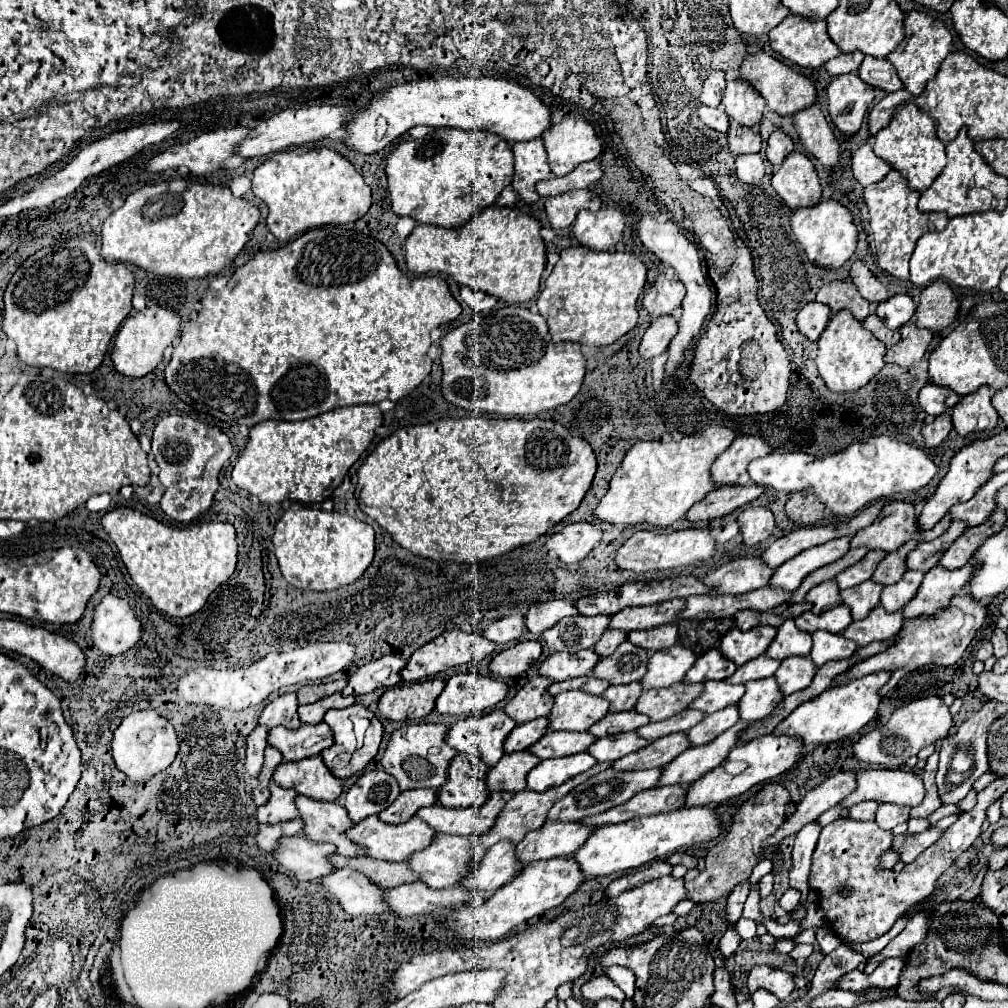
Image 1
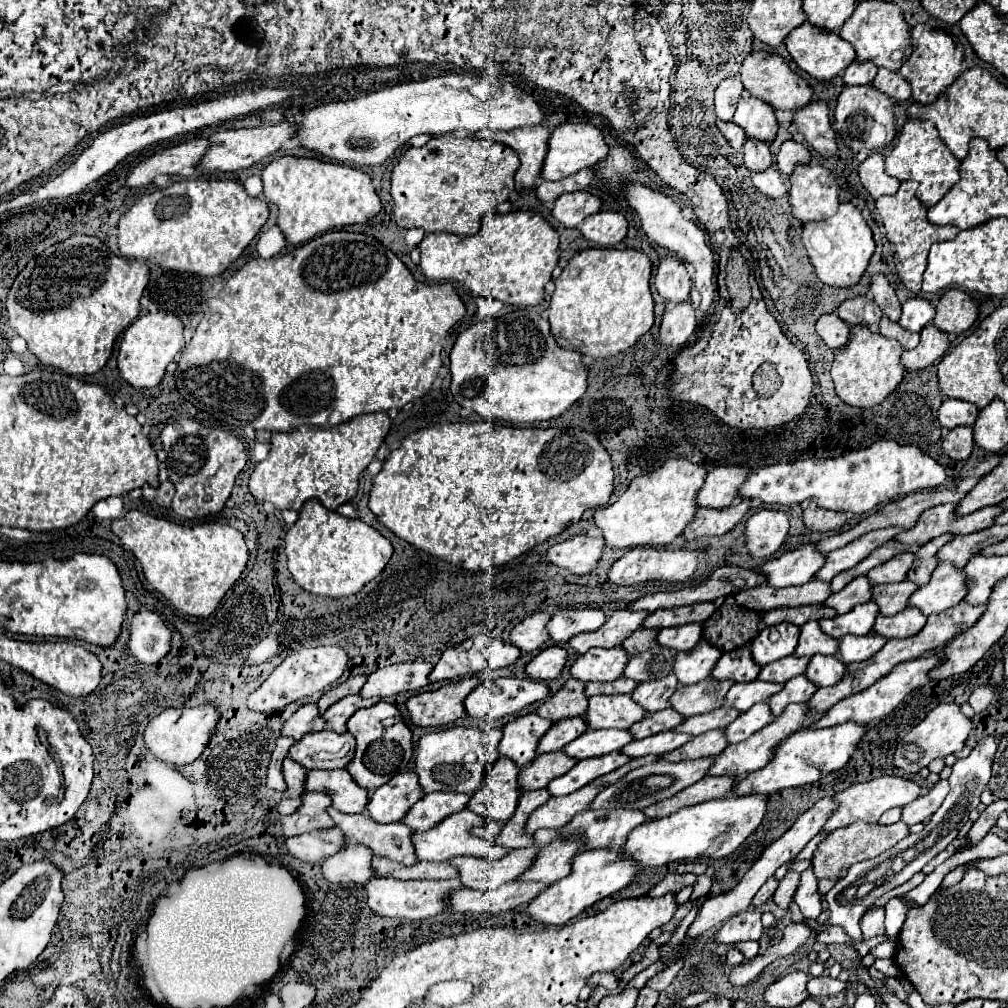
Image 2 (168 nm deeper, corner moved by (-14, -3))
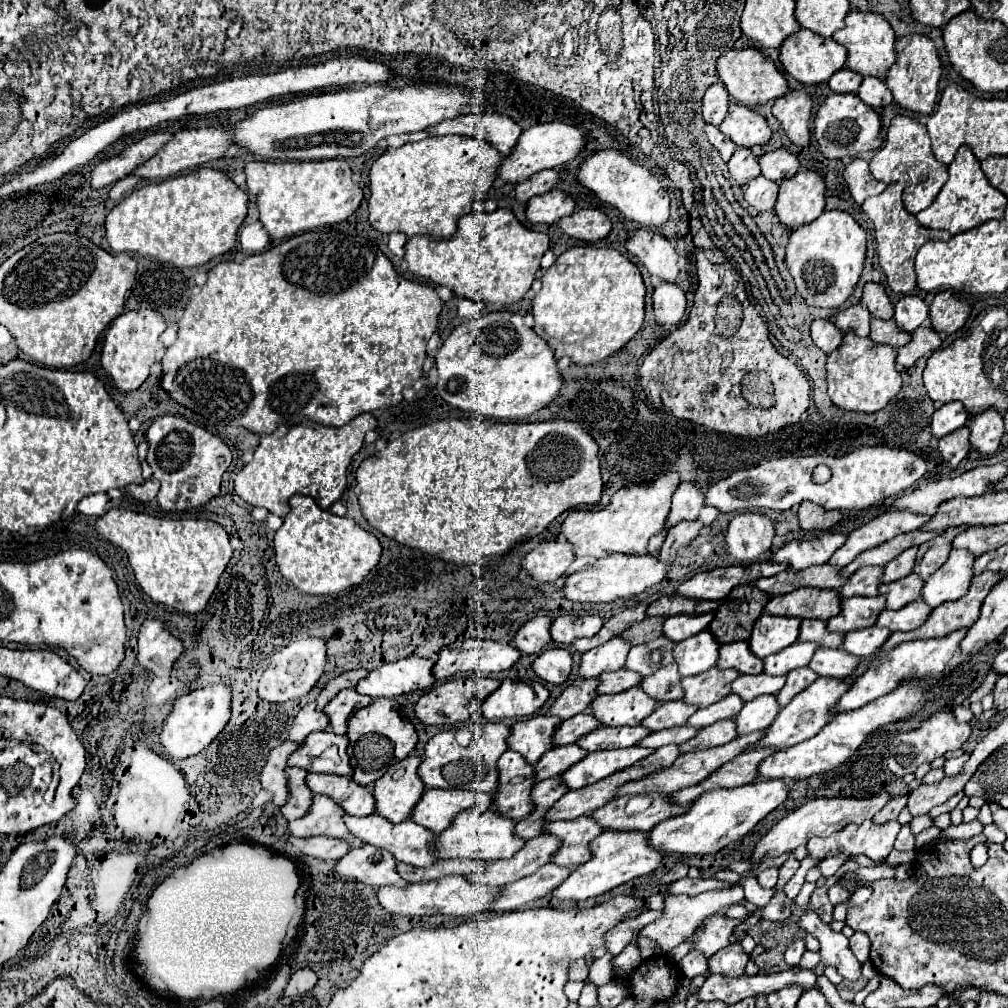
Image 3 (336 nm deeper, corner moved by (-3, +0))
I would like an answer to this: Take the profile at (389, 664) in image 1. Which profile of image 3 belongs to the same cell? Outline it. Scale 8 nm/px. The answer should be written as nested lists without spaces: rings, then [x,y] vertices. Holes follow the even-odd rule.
[[[402,658],[388,662],[376,670],[372,670],[366,678],[356,684],[356,692],[372,696],[372,698],[394,698],[400,694],[408,694],[414,690],[424,690],[434,684],[434,676],[430,674],[434,662],[424,658]]]

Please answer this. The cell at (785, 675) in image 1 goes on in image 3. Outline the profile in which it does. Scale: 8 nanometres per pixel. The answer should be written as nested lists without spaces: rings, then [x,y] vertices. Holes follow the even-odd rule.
[[[818,648],[808,666],[822,678],[846,678],[846,674],[852,674],[858,662],[860,658],[852,658],[852,654],[844,654],[840,648]]]

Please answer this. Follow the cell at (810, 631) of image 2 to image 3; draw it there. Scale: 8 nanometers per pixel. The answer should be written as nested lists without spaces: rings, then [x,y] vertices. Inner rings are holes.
[[[802,620],[798,642],[816,642],[824,648],[840,648],[844,634],[832,634],[822,620]]]

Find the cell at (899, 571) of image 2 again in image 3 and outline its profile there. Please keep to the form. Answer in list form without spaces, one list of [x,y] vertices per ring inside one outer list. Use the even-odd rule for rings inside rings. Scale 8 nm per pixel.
[[[912,546],[908,550],[904,550],[898,558],[888,562],[884,566],[884,572],[882,572],[882,582],[894,582],[894,580],[900,580],[900,578],[908,576],[912,572],[912,568],[914,568],[916,552],[918,552],[918,548]]]

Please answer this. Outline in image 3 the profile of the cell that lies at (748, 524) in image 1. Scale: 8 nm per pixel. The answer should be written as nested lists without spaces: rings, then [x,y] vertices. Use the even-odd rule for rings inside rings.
[[[744,512],[730,520],[726,544],[730,556],[748,564],[756,562],[760,554],[768,552],[774,538],[774,524],[766,514]]]

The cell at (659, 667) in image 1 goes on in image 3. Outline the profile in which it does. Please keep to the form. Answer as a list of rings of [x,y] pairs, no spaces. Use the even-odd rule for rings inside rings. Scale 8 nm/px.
[[[708,630],[678,642],[672,650],[672,656],[678,664],[680,676],[694,676],[710,670],[716,664],[718,648],[720,644],[712,638]]]

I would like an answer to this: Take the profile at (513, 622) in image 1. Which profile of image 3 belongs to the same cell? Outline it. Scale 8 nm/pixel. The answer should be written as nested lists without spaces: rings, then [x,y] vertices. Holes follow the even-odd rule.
[[[548,616],[530,618],[526,624],[520,626],[516,636],[512,638],[512,644],[524,654],[540,654],[552,640],[548,626],[550,626]]]

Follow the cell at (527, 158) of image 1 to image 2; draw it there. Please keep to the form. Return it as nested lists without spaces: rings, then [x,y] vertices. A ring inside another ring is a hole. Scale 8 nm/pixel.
[[[531,125],[529,129],[481,129],[477,133],[469,133],[471,137],[487,137],[493,141],[499,141],[513,151],[517,151],[521,159],[521,167],[515,173],[515,181],[523,187],[535,187],[535,181],[539,179],[539,171],[543,165],[543,159],[547,155],[547,137],[551,135],[551,129],[545,125]]]

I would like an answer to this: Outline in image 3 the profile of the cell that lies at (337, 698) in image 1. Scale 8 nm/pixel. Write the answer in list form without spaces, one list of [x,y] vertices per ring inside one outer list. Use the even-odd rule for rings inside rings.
[[[348,688],[338,692],[326,706],[324,714],[330,718],[330,730],[334,734],[346,734],[346,720],[352,712],[368,706],[372,702],[370,696],[362,696],[356,690]]]

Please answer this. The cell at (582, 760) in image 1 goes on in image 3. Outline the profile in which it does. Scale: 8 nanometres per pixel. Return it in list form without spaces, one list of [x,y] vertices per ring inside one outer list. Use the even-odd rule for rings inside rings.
[[[632,746],[624,750],[608,750],[608,752],[590,752],[572,768],[568,768],[560,778],[568,788],[584,788],[616,770],[632,766],[640,758],[648,756],[650,752],[652,750],[640,746]]]

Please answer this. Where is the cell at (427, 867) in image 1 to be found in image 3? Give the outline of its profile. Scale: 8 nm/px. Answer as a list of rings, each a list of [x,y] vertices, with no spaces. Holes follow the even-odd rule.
[[[546,834],[532,838],[524,844],[524,848],[520,848],[520,852],[516,852],[512,858],[508,860],[496,860],[496,862],[486,862],[486,872],[484,874],[470,874],[466,878],[470,878],[472,882],[480,882],[480,884],[488,884],[488,886],[504,886],[508,882],[520,880],[524,876],[530,876],[532,872],[536,872],[542,864],[548,862],[548,858],[552,856],[552,850],[556,850],[556,846],[560,846],[556,842],[556,838],[548,838]]]

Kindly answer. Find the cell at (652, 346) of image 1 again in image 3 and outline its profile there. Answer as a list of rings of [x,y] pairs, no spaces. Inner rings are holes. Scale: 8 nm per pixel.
[[[660,284],[652,294],[656,324],[678,326],[686,312],[686,294],[676,284]]]

